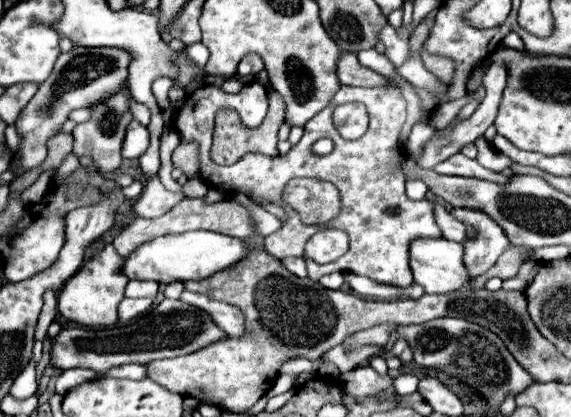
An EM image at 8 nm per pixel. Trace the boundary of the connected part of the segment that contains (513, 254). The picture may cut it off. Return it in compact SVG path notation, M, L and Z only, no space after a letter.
M510 247L508 251L504 251L500 255L500 259L496 261L496 265L486 273L486 277L500 277L500 279L510 279L518 273L520 265L526 261L530 249L526 247Z

